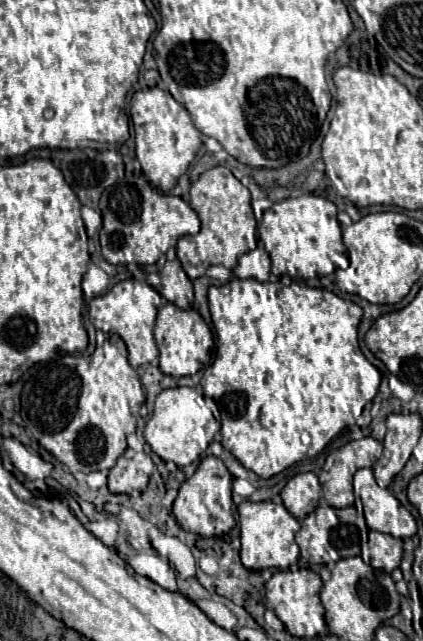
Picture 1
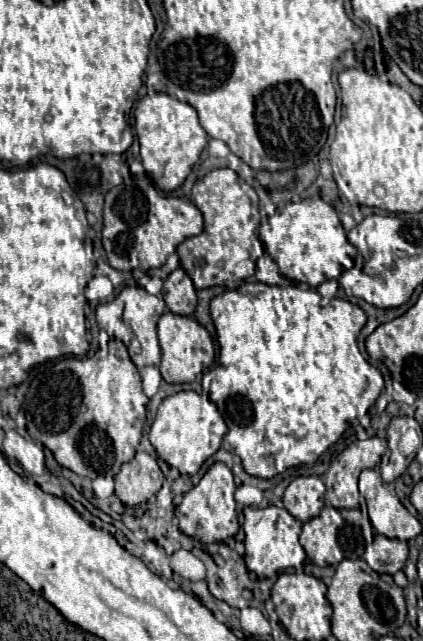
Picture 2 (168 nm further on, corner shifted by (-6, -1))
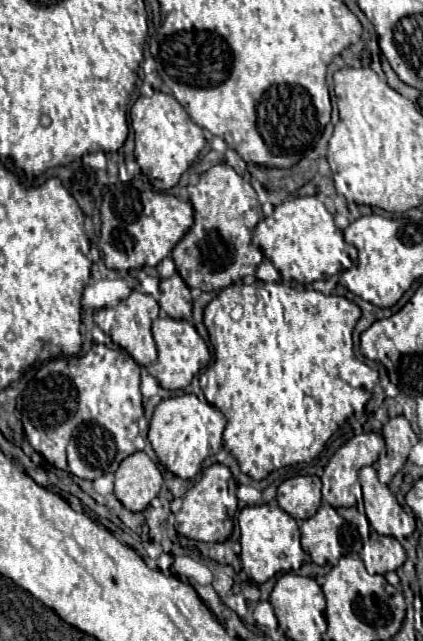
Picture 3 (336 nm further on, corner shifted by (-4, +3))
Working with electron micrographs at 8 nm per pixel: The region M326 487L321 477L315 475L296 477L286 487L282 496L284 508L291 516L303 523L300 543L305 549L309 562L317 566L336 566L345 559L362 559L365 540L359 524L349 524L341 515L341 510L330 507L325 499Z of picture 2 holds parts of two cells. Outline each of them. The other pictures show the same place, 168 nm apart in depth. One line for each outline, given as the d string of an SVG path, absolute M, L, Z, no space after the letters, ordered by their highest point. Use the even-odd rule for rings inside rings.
M315 475L296 477L286 487L282 496L284 508L302 523L319 516L326 504L326 487L321 477Z
M326 503L319 516L303 523L300 543L305 549L309 562L313 560L313 564L317 566L331 566L330 569L333 569L345 559L362 559L365 552L365 540L361 532L359 524L349 524L341 515L339 508L330 507Z

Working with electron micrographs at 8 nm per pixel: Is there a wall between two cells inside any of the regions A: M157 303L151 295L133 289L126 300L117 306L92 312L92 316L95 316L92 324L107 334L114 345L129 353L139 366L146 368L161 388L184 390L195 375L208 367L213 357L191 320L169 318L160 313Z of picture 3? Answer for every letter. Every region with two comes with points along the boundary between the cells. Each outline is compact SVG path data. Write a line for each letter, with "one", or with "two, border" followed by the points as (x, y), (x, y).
A: two, border (160, 313), (151, 322), (150, 328), (157, 356), (146, 368)

